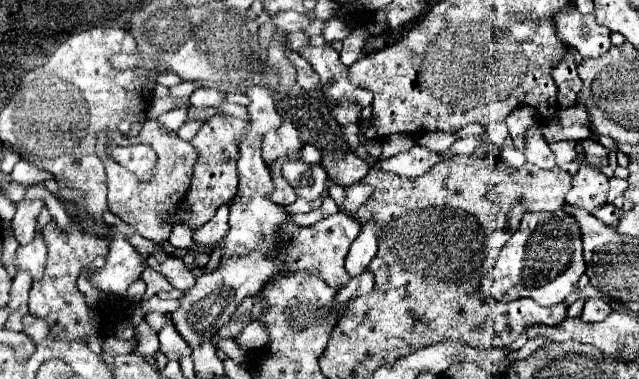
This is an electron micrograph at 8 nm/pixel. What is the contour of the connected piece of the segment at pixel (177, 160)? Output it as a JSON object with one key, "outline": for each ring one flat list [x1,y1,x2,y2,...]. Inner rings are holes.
{"outline":[[147,120,139,132,137,138,127,140,131,144,147,144,155,150,157,162,153,168,153,174,149,182,139,182,133,174,129,172,119,172,119,174,107,174,109,182,109,208,113,214,117,214,123,222,131,224,143,238,151,242,165,242,171,234,167,224,163,224,163,212,171,212,171,208,185,196,189,182,191,182,191,168,195,164,195,148,179,140,175,132,167,132,157,120]]}

